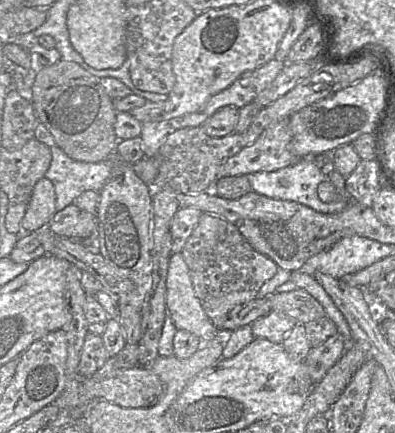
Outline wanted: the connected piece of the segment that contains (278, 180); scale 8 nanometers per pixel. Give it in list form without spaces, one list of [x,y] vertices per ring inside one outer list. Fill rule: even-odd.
[[[302,158],[294,164],[276,171],[256,172],[247,174],[246,176],[252,191],[255,193],[272,199],[297,202],[323,214],[339,213],[348,206],[349,202],[351,202],[351,200],[347,197],[345,184],[346,178],[335,169],[329,174],[328,177],[328,175],[321,172],[312,158]],[[327,180],[330,180],[335,186],[338,194],[340,195],[340,200],[332,203],[325,203],[319,199],[317,187],[321,182]]]

